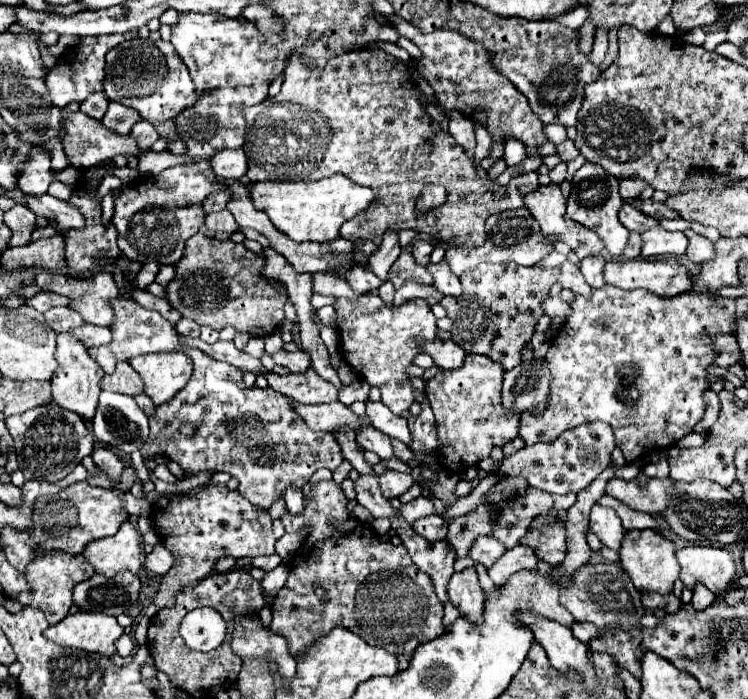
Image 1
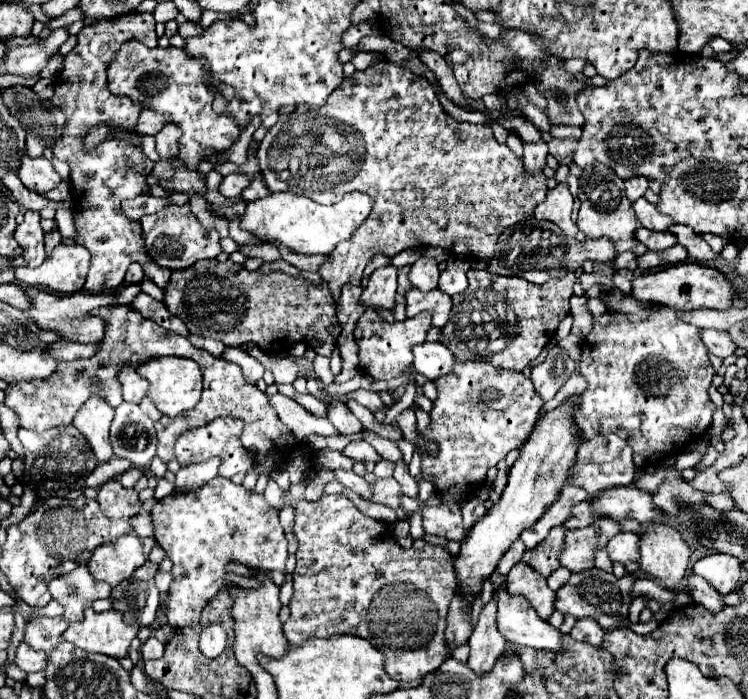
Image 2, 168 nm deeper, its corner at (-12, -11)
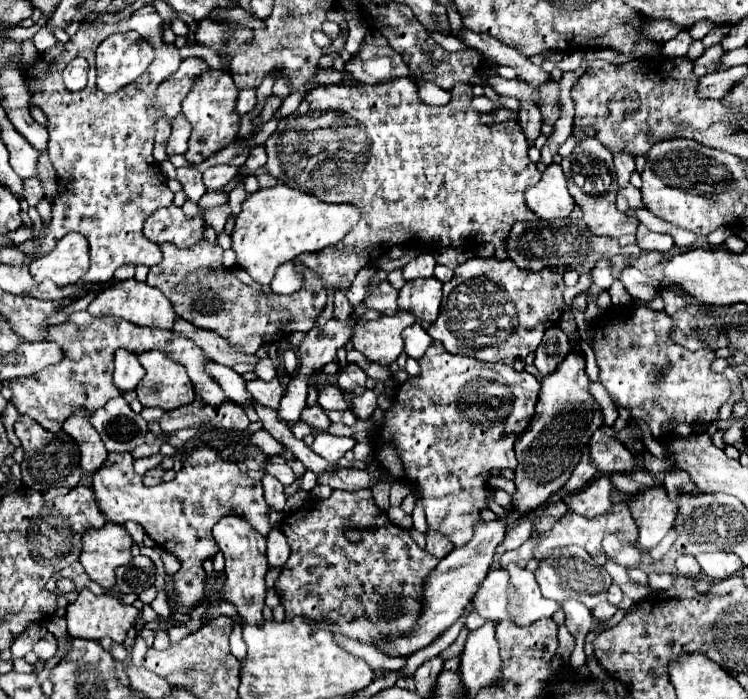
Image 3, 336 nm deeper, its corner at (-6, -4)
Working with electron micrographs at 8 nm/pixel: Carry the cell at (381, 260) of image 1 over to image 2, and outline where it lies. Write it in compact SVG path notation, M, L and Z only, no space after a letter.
M388 265L388 267L376 269L370 275L368 285L364 287L362 305L372 311L378 311L378 309L394 311L394 303L396 303L394 297L396 297L396 267Z

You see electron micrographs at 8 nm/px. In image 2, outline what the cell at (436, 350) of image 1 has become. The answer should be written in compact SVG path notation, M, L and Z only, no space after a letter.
M422 343L414 347L414 369L422 373L426 379L438 379L452 371L456 363L452 351L442 343Z

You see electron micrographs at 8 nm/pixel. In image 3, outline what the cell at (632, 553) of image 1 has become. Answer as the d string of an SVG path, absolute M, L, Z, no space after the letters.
M646 488L642 494L638 494L638 500L632 504L632 516L638 524L638 546L646 552L650 552L658 542L668 534L672 528L672 522L676 518L676 504L672 504L662 488Z

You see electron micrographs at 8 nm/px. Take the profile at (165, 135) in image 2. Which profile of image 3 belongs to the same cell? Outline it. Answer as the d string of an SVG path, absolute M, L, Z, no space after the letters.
M178 114L178 116L172 120L172 132L170 132L168 146L166 146L168 156L184 154L186 148L188 148L188 144L186 144L188 136L190 136L190 122L188 122L182 114Z

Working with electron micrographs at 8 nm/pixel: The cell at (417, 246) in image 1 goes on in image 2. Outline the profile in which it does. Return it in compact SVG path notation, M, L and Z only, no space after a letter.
M420 257L412 267L410 267L410 273L408 273L408 279L412 281L414 287L418 287L420 291L430 291L438 285L438 263L434 259L426 259L426 257Z

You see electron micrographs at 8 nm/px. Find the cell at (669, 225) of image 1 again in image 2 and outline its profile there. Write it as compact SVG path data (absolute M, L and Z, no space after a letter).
M704 234L701 237L704 237L704 241L712 247L712 251L718 255L730 241L728 239L724 239L724 237L718 237L718 235L714 234Z

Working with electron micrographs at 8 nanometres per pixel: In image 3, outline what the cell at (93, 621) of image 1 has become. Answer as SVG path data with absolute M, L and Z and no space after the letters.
M82 590L78 598L68 604L66 608L66 622L68 622L68 634L72 638L90 638L90 640L102 640L112 638L114 642L124 642L126 632L134 626L136 618L140 616L140 610L134 606L124 606L116 596L102 594L94 596L90 590Z

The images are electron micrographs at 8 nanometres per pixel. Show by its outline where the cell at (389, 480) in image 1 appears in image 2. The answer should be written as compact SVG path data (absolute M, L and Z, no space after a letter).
M386 477L386 479L376 479L370 485L370 501L374 503L382 503L388 505L392 509L398 509L400 505L400 485L396 483L394 477Z

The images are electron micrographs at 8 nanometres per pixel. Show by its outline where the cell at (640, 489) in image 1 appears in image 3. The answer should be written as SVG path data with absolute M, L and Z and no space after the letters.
M596 476L582 492L574 492L574 496L564 496L562 500L568 504L570 510L582 514L586 518L610 514L614 510L612 494L616 492L612 480L608 476Z

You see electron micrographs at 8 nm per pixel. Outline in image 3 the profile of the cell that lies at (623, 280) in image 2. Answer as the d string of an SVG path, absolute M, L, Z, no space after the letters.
M634 266L622 268L622 272L620 272L618 278L620 278L620 282L624 284L626 292L628 292L632 298L638 298L638 300L652 300L656 288L660 286L660 282L658 282L656 278L648 276L646 272L640 272L640 270L634 268Z

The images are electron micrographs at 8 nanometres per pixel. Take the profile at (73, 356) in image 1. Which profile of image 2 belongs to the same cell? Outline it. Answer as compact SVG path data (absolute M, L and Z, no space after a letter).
M94 395L80 407L80 411L76 413L72 421L74 427L80 429L82 435L88 439L88 443L92 445L92 451L98 463L104 463L114 457L112 445L108 439L112 419L114 419L114 409L108 407L104 399Z

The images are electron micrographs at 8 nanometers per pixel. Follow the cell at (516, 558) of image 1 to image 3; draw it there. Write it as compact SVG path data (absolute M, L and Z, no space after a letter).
M518 564L506 566L510 574L510 620L514 624L532 624L544 616L552 616L560 606L540 594L534 572Z

